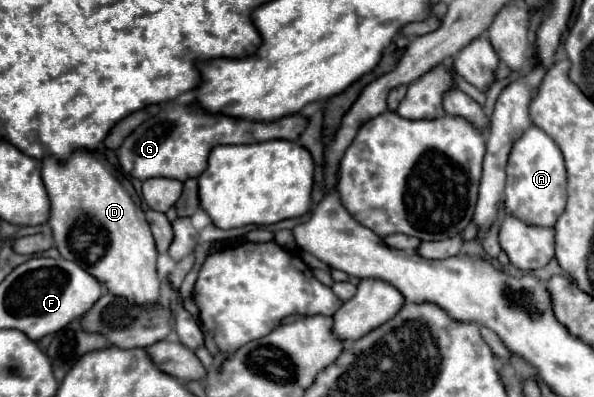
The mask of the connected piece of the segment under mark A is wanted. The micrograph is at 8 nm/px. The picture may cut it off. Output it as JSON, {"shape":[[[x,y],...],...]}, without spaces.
{"shape":[[[531,125],[513,145],[507,161],[507,187],[503,199],[505,215],[527,225],[555,227],[567,203],[567,169],[557,143],[539,127]]]}

